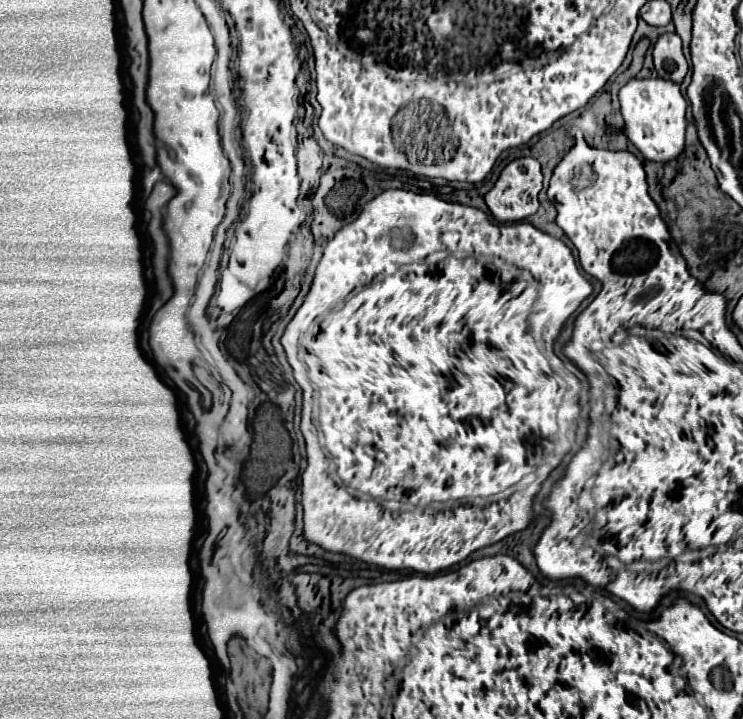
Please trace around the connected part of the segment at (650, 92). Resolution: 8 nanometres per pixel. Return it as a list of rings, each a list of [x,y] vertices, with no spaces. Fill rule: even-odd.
[[[631,79],[619,91],[620,111],[629,141],[649,161],[669,163],[685,149],[685,109],[687,101],[673,81],[665,79]]]

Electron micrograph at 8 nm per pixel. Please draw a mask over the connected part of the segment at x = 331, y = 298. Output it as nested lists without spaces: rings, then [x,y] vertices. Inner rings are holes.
[[[389,189],[389,191],[383,191],[381,195],[377,195],[373,201],[369,201],[369,203],[363,207],[361,215],[357,217],[357,221],[353,221],[353,223],[345,225],[343,229],[339,229],[339,231],[335,233],[335,237],[327,243],[327,247],[325,247],[325,251],[323,251],[323,257],[321,257],[321,261],[319,261],[319,265],[317,265],[315,281],[313,281],[313,285],[311,285],[311,291],[309,291],[307,299],[303,301],[303,305],[299,307],[299,311],[295,313],[295,317],[291,319],[291,323],[287,325],[283,337],[281,337],[281,343],[283,343],[283,347],[285,347],[287,359],[289,359],[291,367],[293,367],[295,379],[297,379],[297,383],[301,385],[301,389],[303,389],[303,393],[305,393],[305,395],[303,395],[303,421],[301,421],[301,431],[303,431],[303,435],[305,435],[305,441],[307,441],[307,455],[309,455],[309,465],[307,465],[307,469],[305,469],[305,473],[303,473],[303,485],[301,485],[301,491],[303,491],[303,523],[305,523],[305,531],[303,531],[303,533],[305,533],[305,539],[307,539],[307,541],[313,541],[313,543],[317,543],[317,545],[321,545],[321,547],[327,549],[327,551],[347,553],[347,555],[351,555],[351,557],[355,557],[355,559],[361,559],[361,561],[367,561],[367,563],[375,563],[376,566],[383,569],[412,569],[420,575],[438,575],[439,573],[445,573],[445,571],[455,571],[455,569],[460,567],[459,565],[465,565],[463,562],[467,560],[467,557],[469,557],[473,551],[477,551],[477,549],[481,549],[481,547],[487,547],[487,545],[493,545],[493,543],[501,541],[503,537],[513,535],[513,533],[525,529],[525,527],[531,523],[531,519],[533,519],[531,505],[533,505],[535,493],[539,491],[541,483],[547,479],[549,471],[551,471],[555,465],[561,463],[563,455],[565,455],[565,453],[571,449],[571,445],[573,445],[573,441],[567,439],[567,434],[571,427],[569,424],[569,417],[576,415],[574,413],[568,413],[566,403],[563,404],[562,402],[561,404],[563,395],[564,399],[566,399],[565,391],[567,391],[567,381],[565,381],[565,377],[561,375],[561,361],[559,361],[559,359],[555,357],[555,353],[553,353],[553,341],[555,341],[555,337],[557,337],[557,333],[559,333],[563,321],[579,307],[579,303],[581,303],[591,291],[593,291],[593,287],[591,287],[591,283],[583,277],[581,269],[577,267],[577,261],[575,261],[571,249],[569,249],[563,241],[559,241],[559,239],[555,239],[555,237],[551,237],[551,235],[539,231],[539,229],[533,227],[531,223],[515,223],[515,225],[503,225],[503,223],[501,223],[501,225],[499,225],[499,223],[491,221],[483,211],[479,211],[479,209],[475,209],[475,207],[465,207],[465,205],[459,205],[459,203],[447,203],[447,201],[443,201],[442,198],[437,195],[435,197],[435,195],[431,193],[414,193],[413,191],[401,191],[401,189]],[[533,301],[537,301],[539,309],[545,309],[545,307],[547,307],[547,319],[549,319],[549,321],[545,323],[545,331],[543,331],[543,335],[541,335],[539,345],[537,345],[535,339],[531,337],[529,325],[527,325],[527,315],[529,315],[527,309],[531,309]],[[299,337],[301,337],[301,359],[309,365],[309,373],[307,373],[307,365],[305,365],[305,363],[299,359],[299,355],[297,355]],[[485,411],[509,411],[509,437],[501,439],[499,443],[497,443],[497,441],[495,441],[495,443],[491,441],[491,449],[485,449],[485,445],[487,445],[487,437],[485,437],[487,433],[485,433],[485,429],[487,429],[489,425],[491,425],[491,427],[499,427],[499,419],[485,421]],[[323,445],[329,449],[331,461],[337,465],[337,475],[341,477],[341,483],[348,489],[351,495],[347,493],[345,487],[337,487],[337,481],[333,479],[333,477],[335,477],[335,471],[333,471],[331,461],[325,459],[327,449],[325,449]]]

